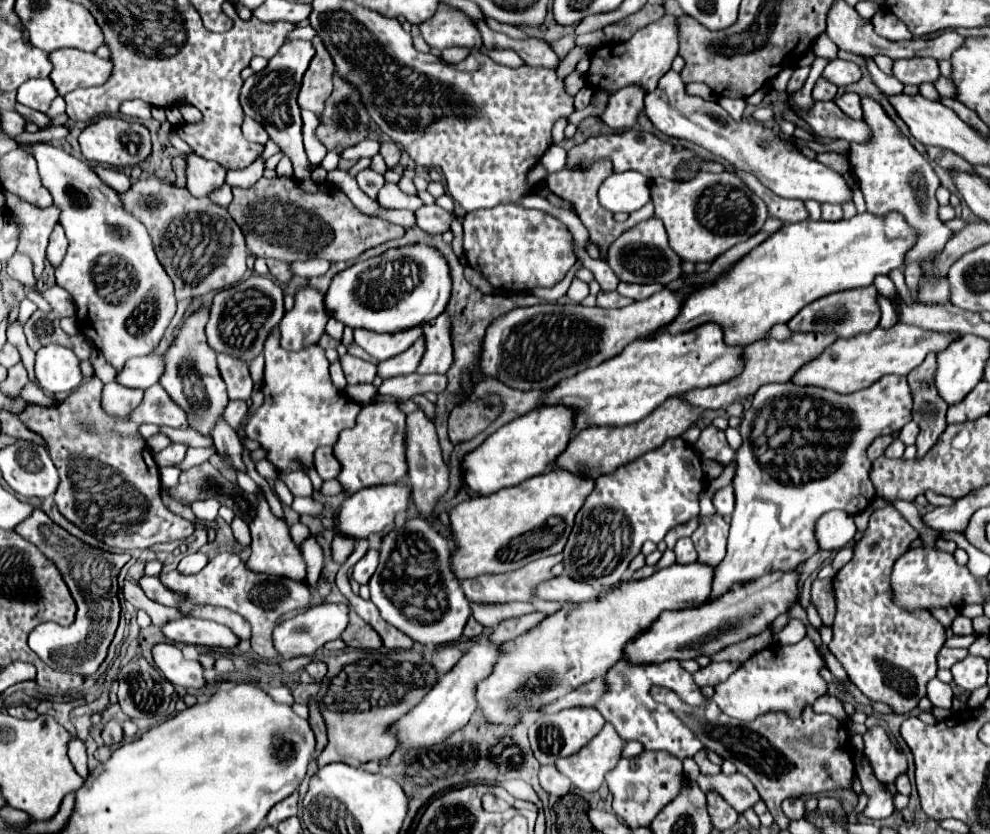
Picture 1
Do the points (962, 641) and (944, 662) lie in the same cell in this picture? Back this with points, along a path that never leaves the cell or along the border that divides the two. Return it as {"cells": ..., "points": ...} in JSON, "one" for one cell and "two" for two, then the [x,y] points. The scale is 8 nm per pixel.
{"cells":"two","points":[[944,646],[951,647],[952,649],[968,649]]}

